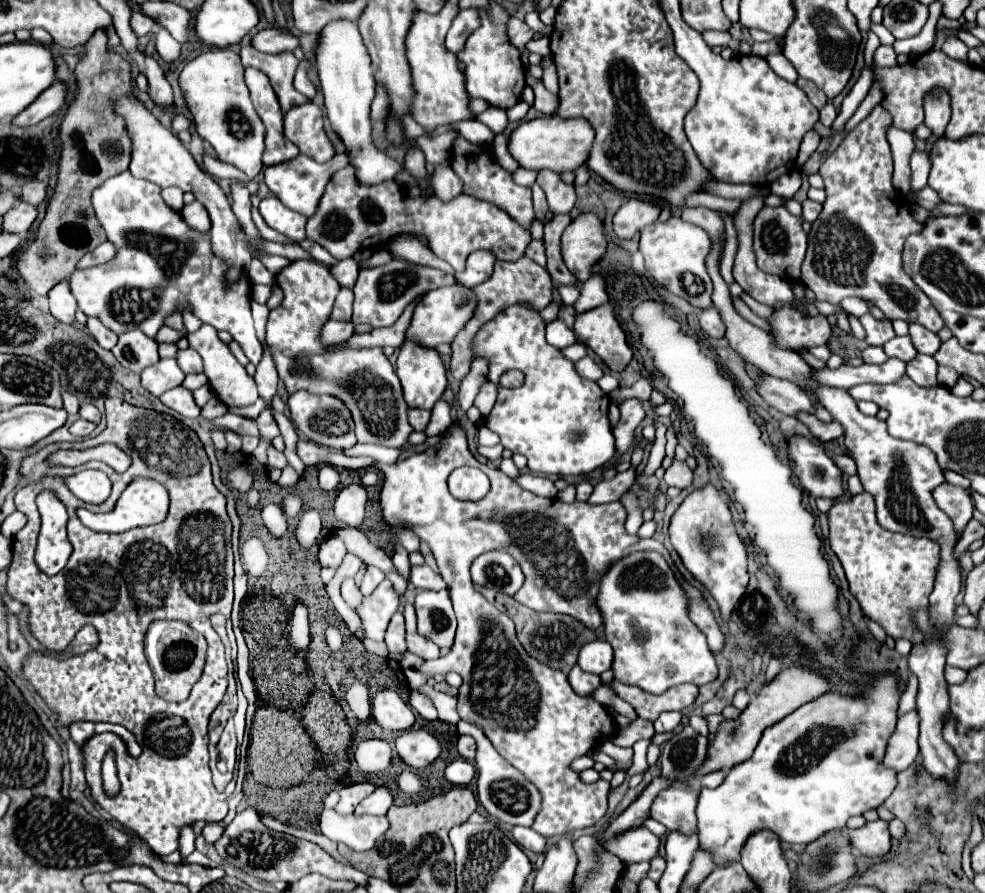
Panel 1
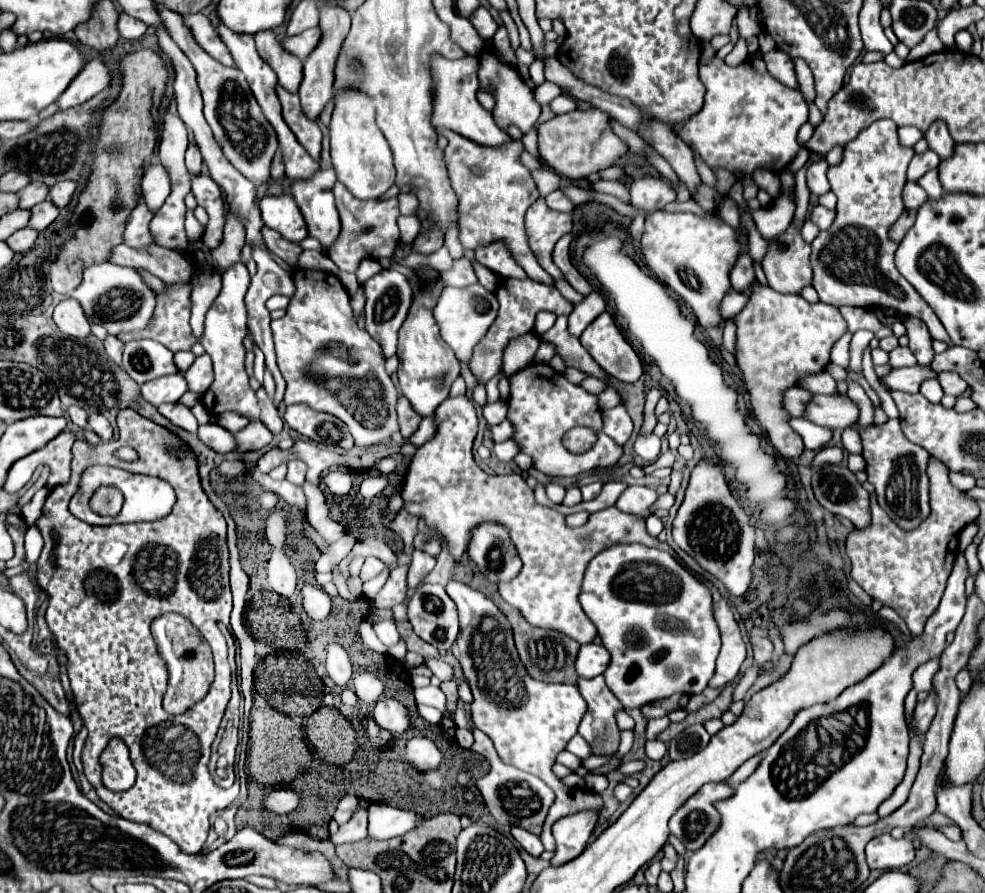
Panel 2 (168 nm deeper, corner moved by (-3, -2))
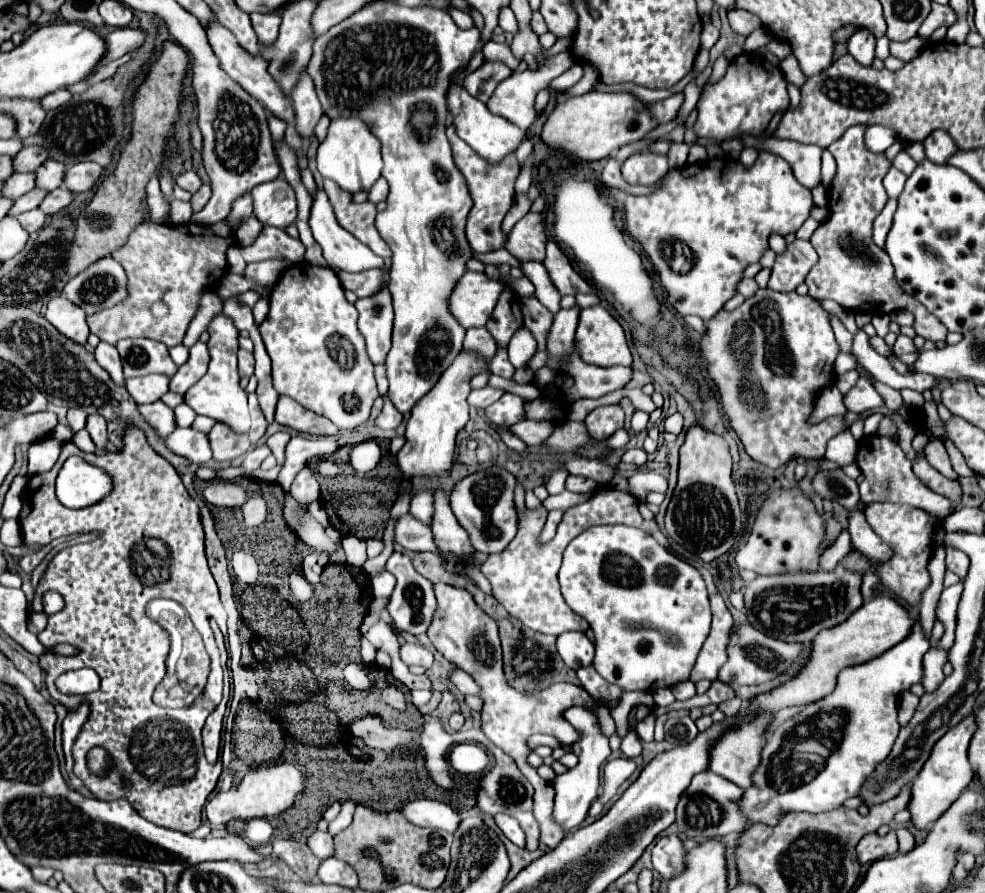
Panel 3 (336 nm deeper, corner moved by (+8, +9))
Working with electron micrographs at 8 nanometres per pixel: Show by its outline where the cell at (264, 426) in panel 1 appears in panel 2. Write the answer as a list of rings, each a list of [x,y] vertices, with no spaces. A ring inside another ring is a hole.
[[[261,420],[251,422],[249,426],[245,426],[241,432],[235,434],[235,438],[237,438],[237,450],[239,452],[257,450],[257,448],[263,448],[263,446],[273,442],[271,430],[267,430],[267,426]]]

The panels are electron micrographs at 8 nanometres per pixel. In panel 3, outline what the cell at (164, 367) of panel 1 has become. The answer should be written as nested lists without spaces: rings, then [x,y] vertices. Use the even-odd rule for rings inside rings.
[[[146,375],[126,381],[126,389],[138,405],[158,401],[168,391],[170,379],[164,375]]]

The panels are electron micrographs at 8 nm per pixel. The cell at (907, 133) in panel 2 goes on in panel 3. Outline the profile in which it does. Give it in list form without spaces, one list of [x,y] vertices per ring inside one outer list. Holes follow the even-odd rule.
[[[872,125],[866,129],[866,135],[864,135],[864,143],[866,143],[866,149],[874,151],[874,153],[884,153],[894,141],[896,141],[896,133],[888,127],[882,127],[882,125]]]

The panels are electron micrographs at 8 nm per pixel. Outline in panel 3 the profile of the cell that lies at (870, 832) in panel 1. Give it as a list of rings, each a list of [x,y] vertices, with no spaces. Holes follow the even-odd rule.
[[[890,831],[886,837],[880,837],[878,833],[870,833],[870,835],[862,837],[858,847],[856,847],[858,861],[862,865],[878,861],[878,859],[888,857],[888,855],[894,855],[896,851],[898,851],[898,839],[896,839],[894,831]]]

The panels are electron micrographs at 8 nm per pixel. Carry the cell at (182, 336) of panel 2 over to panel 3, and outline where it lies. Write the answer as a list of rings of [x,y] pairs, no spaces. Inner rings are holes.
[[[228,219],[216,225],[158,225],[152,221],[138,225],[126,245],[110,253],[126,271],[128,297],[122,305],[90,315],[90,333],[110,345],[128,337],[148,337],[162,341],[166,347],[180,345],[196,315],[194,293],[214,289],[216,281],[228,273],[226,251],[236,243],[236,229],[236,225],[228,225]]]

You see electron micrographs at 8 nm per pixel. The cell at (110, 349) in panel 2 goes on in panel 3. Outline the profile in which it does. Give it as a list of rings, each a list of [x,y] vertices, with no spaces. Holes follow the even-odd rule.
[[[100,343],[96,347],[96,361],[102,369],[106,369],[112,377],[112,381],[116,381],[116,385],[124,387],[124,373],[122,373],[122,363],[120,363],[120,355],[116,351],[116,347],[108,345],[108,343]]]

